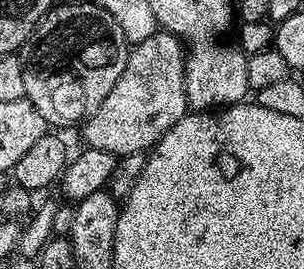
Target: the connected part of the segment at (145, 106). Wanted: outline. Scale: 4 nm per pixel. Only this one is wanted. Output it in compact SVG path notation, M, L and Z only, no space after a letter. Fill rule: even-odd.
M155 31L148 40L138 42L127 55L125 70L101 108L82 125L84 142L90 149L105 150L117 158L121 155L144 153L154 146L159 138L188 113L189 107L184 88L184 60L186 51L179 38L167 31Z

